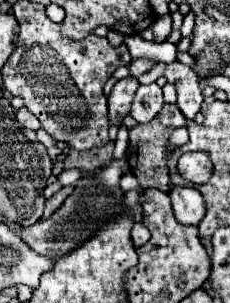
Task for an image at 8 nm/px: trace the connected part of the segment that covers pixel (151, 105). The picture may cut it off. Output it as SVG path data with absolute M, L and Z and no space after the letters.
M157 83L139 85L129 115L139 123L147 123L161 111L161 107L163 107L161 87Z

